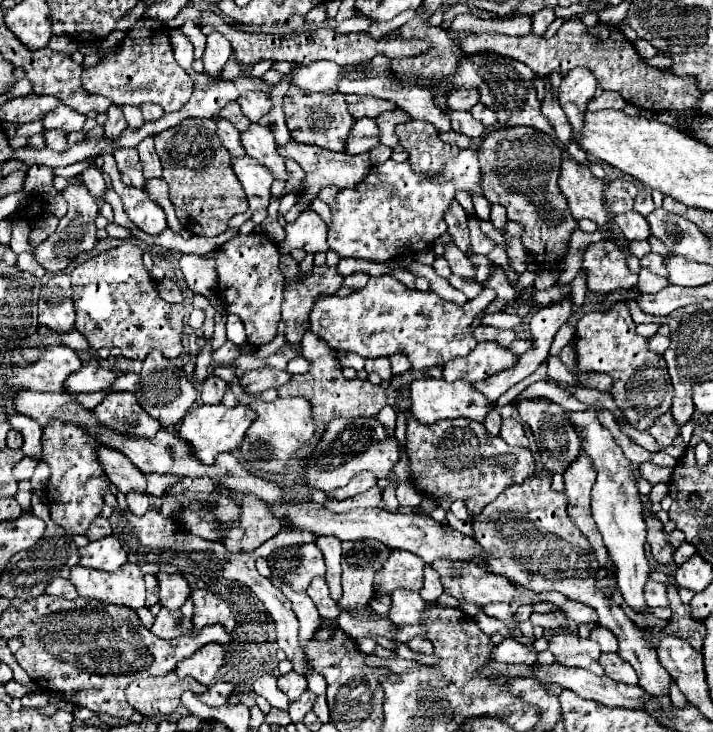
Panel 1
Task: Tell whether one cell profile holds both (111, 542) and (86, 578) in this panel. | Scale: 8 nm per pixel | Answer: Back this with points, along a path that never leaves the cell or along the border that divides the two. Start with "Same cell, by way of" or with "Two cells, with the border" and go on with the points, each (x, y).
Two cells, with the border (79, 564), (83, 567), (114, 573), (115, 571), (118, 571), (121, 568), (121, 565), (124, 565), (126, 562), (128, 562)

